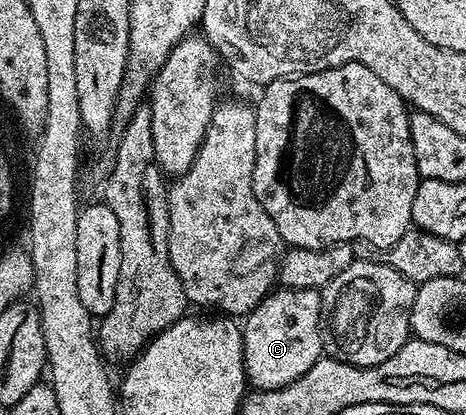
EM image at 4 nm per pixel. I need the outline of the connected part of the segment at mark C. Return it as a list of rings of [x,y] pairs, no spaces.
[[[286,287],[270,291],[262,303],[244,316],[241,336],[245,377],[250,388],[266,391],[291,385],[323,355],[320,290]]]

